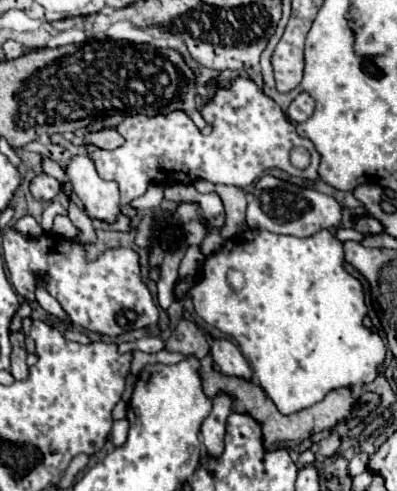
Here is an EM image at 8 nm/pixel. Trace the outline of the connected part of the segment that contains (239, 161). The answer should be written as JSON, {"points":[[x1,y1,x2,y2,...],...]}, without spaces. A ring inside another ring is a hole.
{"points":[[236,79,232,87,228,89,218,89,218,93,200,109,204,121,214,125,214,131,210,135,202,135,200,129,192,123,192,119,186,113,172,111,168,115,156,115,156,117,146,117,146,115,134,115,126,117,118,131,126,139,126,143,120,149,114,151,104,151,88,145,88,151,92,155,92,161,96,165,96,171,100,177,108,181,116,181,120,187,120,203,128,205,132,199,140,197,146,193,150,183,192,183,194,179,206,179,212,183,222,183,222,185,234,185,234,187,248,187,252,185,264,171,278,167,294,177,304,177,304,179,318,179,318,163,320,163,320,153,312,145,312,141,298,137,294,125,284,119,282,109,266,97,250,79],[294,147,306,147,310,151,310,165,306,169,296,169,290,159,288,151]]}

